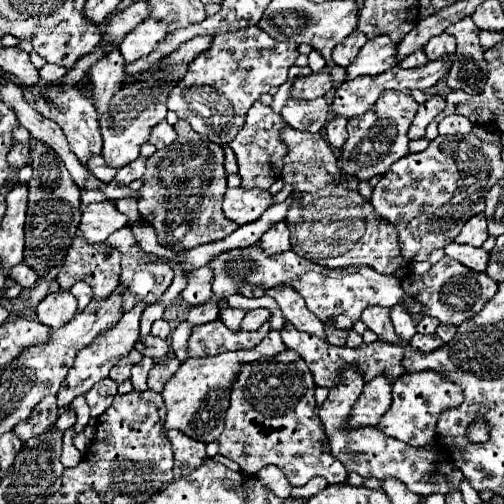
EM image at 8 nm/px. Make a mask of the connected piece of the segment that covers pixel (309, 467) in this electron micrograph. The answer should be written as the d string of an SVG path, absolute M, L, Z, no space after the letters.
M285 350L273 358L261 358L255 362L241 364L237 380L231 386L231 400L229 410L225 416L225 430L219 436L219 452L237 462L243 472L255 474L261 466L275 464L283 470L287 480L293 486L307 484L313 476L323 476L329 484L341 484L347 480L345 466L333 458L331 450L325 448L327 436L323 430L323 424L317 416L317 402L315 402L315 382L311 378L311 372L307 370L307 364L299 354L293 350Z

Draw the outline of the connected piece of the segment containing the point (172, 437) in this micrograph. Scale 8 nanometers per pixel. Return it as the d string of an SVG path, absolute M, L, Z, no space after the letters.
M169 430L167 438L169 438L169 442L173 446L173 454L175 454L175 468L173 468L175 478L187 476L195 468L199 468L203 462L207 462L203 442L187 438L185 434L179 434L179 430Z

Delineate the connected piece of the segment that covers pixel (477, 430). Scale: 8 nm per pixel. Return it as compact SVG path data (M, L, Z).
M477 418L475 422L471 422L471 426L467 428L467 440L471 442L487 442L489 434L487 434L487 422L483 422L483 418Z

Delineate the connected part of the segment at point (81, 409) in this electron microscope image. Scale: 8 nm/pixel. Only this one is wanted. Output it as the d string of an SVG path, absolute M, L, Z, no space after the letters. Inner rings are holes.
M81 394L75 402L71 402L71 406L73 406L75 414L77 414L75 432L81 432L81 430L87 426L87 422L89 422L89 406L87 406L87 402L85 402L85 394Z

